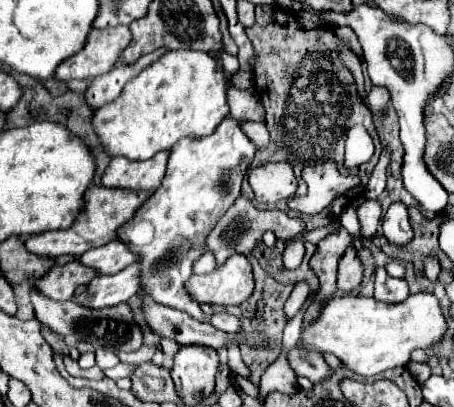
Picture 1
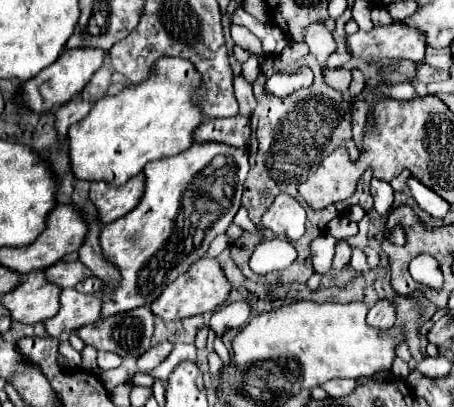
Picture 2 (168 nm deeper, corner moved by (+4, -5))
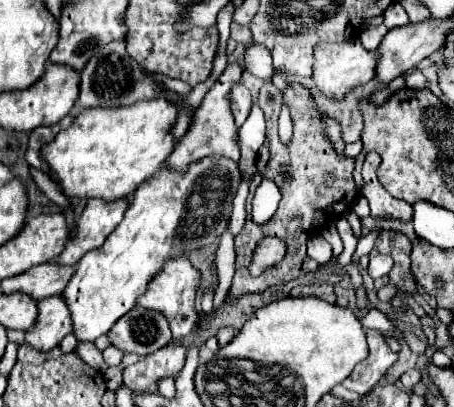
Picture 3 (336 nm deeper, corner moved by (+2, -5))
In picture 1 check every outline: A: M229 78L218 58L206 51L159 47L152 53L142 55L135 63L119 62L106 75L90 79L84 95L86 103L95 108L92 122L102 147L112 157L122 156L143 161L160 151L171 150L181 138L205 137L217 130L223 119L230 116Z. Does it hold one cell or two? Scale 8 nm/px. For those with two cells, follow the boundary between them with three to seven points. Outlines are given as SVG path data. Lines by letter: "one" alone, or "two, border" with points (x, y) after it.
A: two, border (170, 50), (146, 65), (119, 91), (113, 100), (95, 108)

